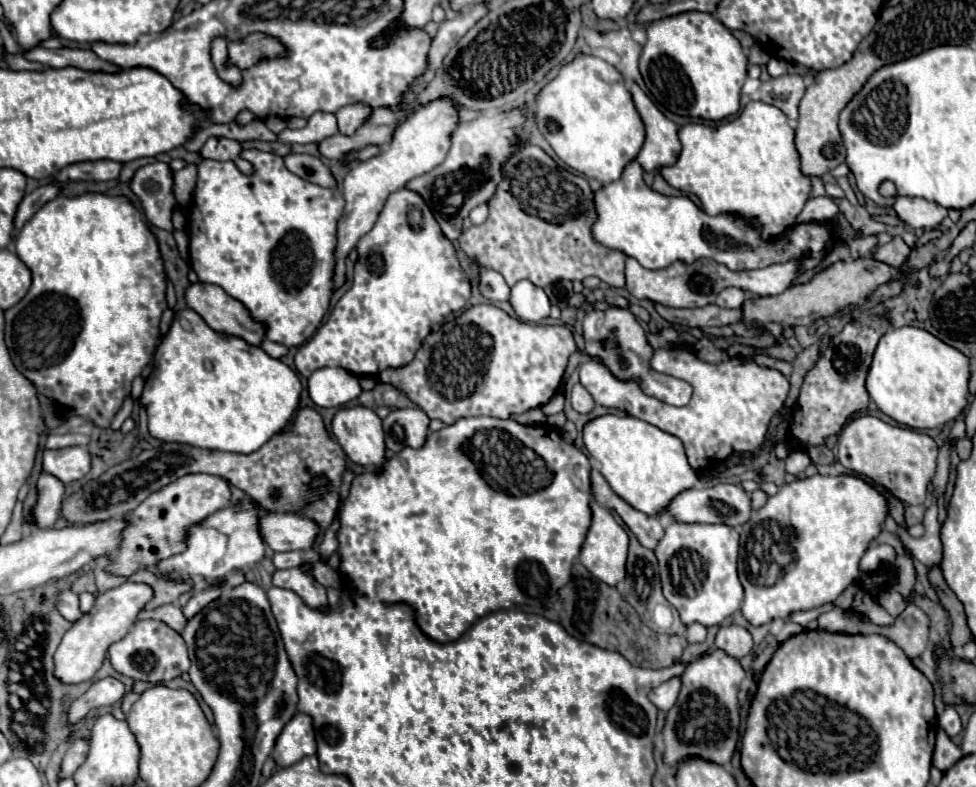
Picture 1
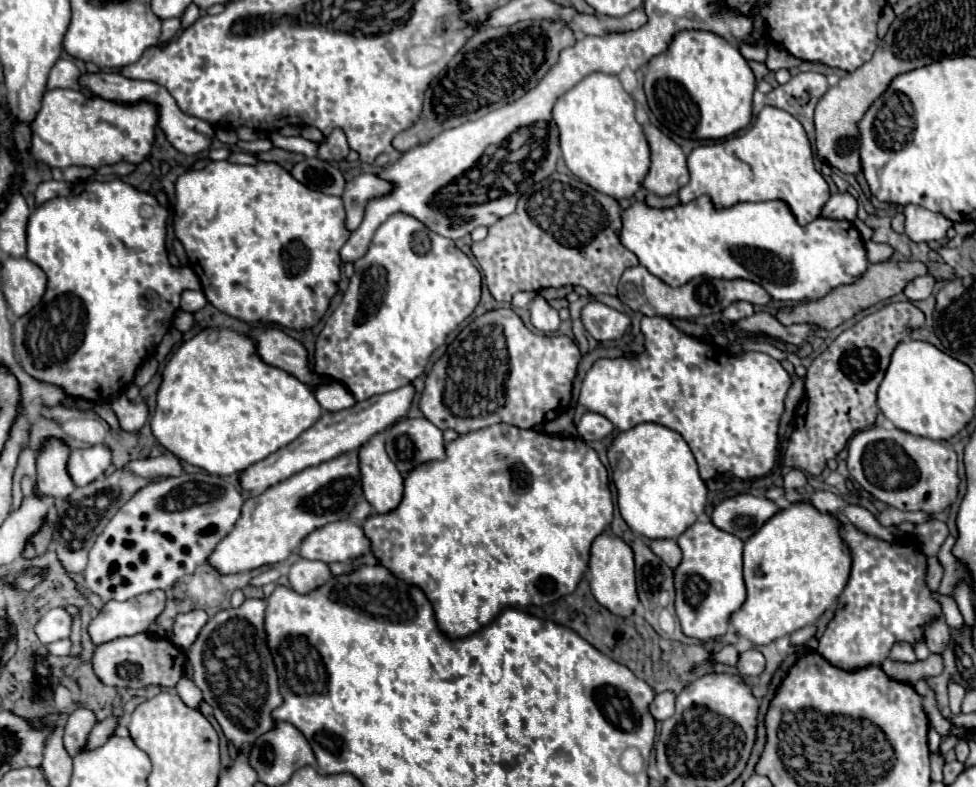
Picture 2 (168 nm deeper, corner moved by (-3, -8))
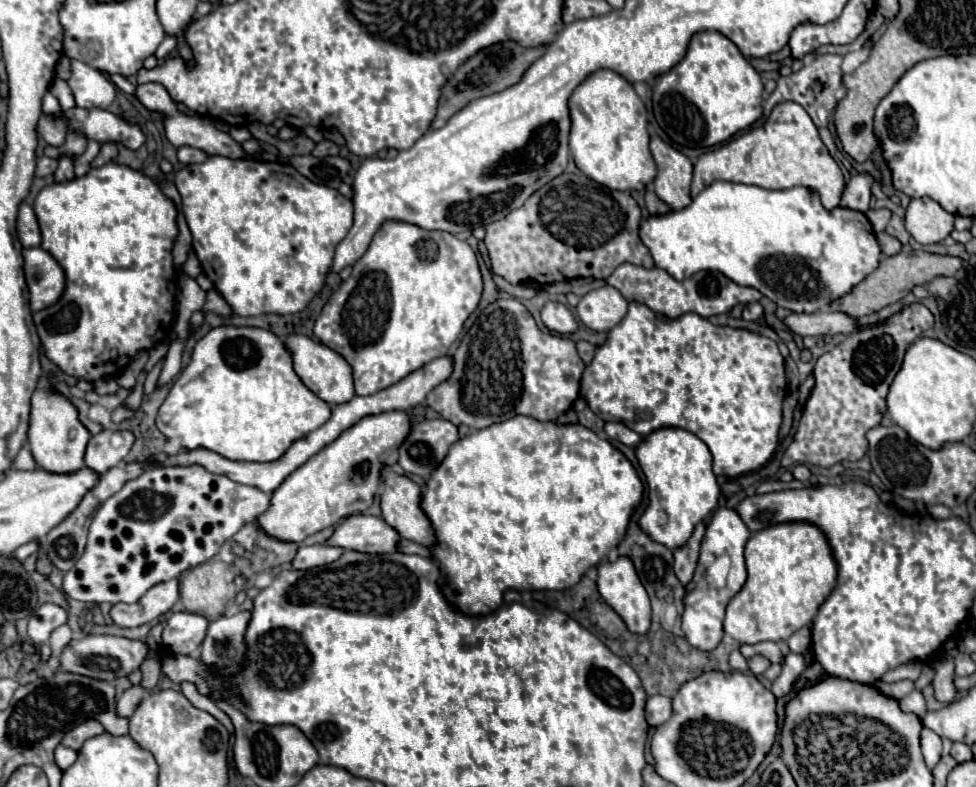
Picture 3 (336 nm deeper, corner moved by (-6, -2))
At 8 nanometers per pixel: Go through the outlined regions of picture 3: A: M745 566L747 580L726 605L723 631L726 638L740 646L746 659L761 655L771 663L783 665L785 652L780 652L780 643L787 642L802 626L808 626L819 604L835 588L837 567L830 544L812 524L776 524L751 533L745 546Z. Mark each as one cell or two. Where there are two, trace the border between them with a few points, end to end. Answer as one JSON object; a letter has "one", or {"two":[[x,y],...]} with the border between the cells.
{"A":{"two":[[779,643],[764,640],[740,646]]}}

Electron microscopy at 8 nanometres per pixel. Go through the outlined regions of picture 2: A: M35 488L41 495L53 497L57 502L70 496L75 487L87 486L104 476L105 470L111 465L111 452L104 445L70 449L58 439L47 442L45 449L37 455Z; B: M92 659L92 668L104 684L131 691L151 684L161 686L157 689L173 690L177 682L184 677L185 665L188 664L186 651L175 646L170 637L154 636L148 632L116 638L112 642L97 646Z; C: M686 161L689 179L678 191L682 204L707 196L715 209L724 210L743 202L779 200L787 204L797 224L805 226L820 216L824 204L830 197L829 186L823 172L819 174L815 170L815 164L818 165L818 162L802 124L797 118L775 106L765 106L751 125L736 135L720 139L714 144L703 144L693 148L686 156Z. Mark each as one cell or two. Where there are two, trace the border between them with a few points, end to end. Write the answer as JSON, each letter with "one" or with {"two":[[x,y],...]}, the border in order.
{"A":{"two":[[71,449],[68,453],[65,468],[76,486]]},"B":"one","C":"one"}

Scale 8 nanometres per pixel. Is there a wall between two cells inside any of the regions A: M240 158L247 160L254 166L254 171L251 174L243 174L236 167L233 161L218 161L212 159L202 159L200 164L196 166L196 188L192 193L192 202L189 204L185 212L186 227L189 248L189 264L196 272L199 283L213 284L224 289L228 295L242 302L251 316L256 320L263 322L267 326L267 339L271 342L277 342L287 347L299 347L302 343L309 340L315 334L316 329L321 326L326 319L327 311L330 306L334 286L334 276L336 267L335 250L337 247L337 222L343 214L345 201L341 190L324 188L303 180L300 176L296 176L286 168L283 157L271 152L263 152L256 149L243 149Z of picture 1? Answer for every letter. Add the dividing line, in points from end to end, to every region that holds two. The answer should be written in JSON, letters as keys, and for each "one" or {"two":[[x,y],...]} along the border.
{"A":"one"}

